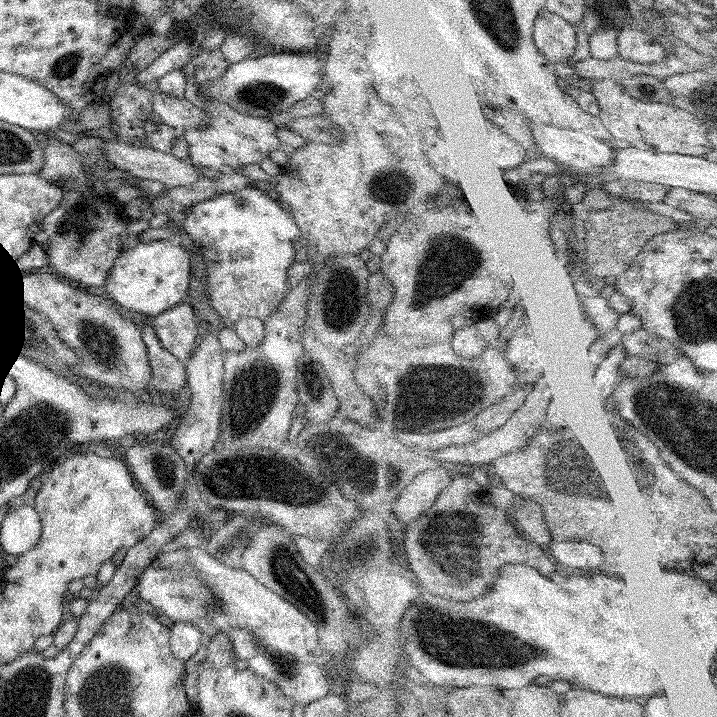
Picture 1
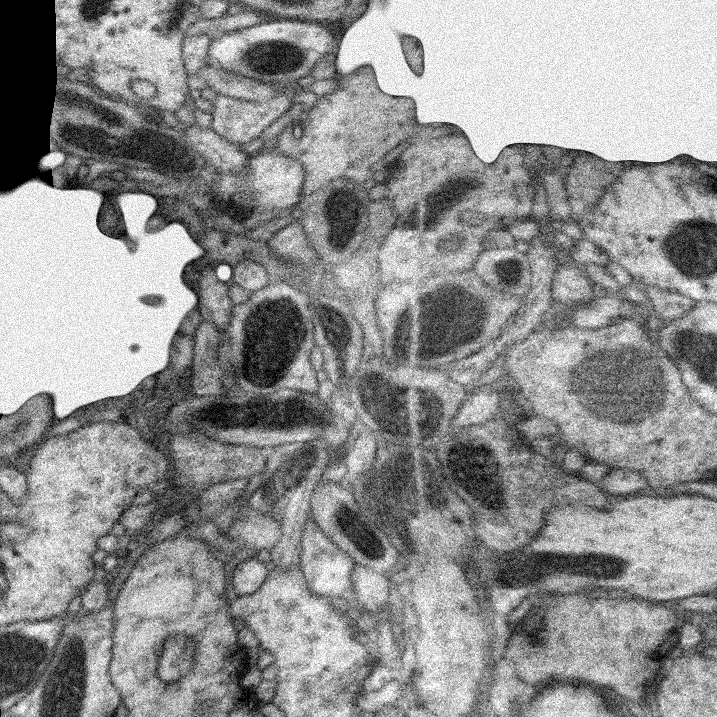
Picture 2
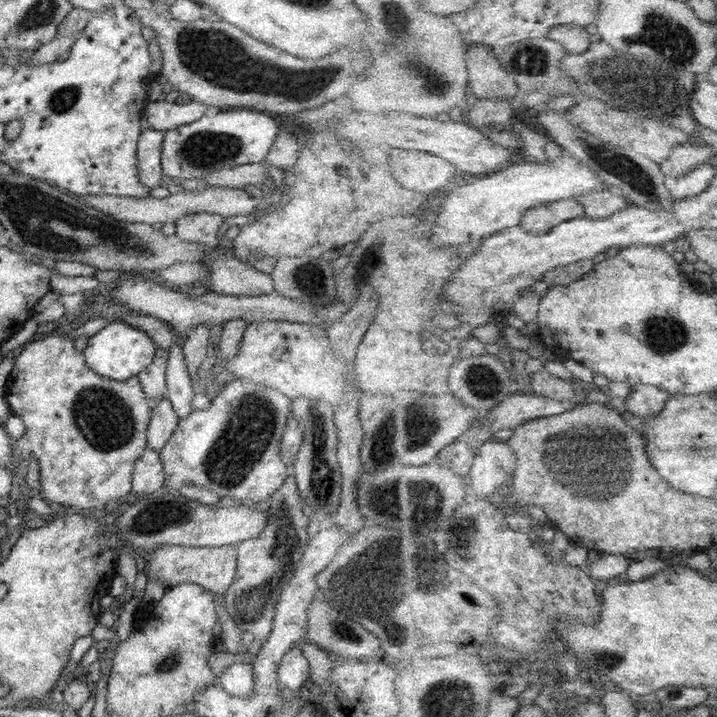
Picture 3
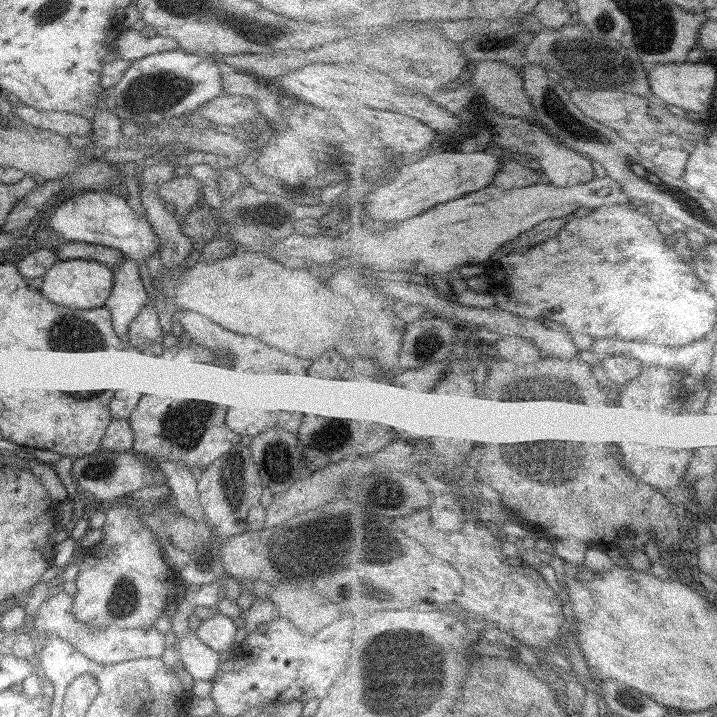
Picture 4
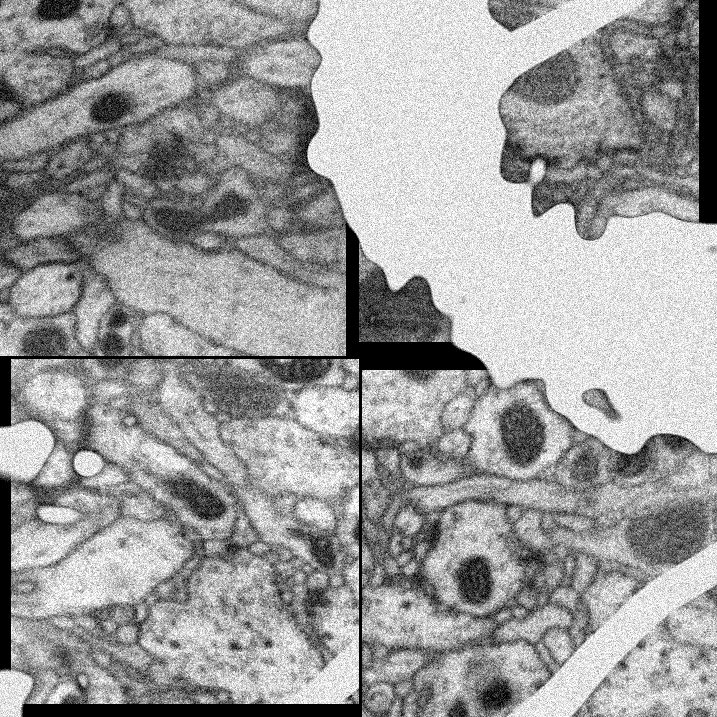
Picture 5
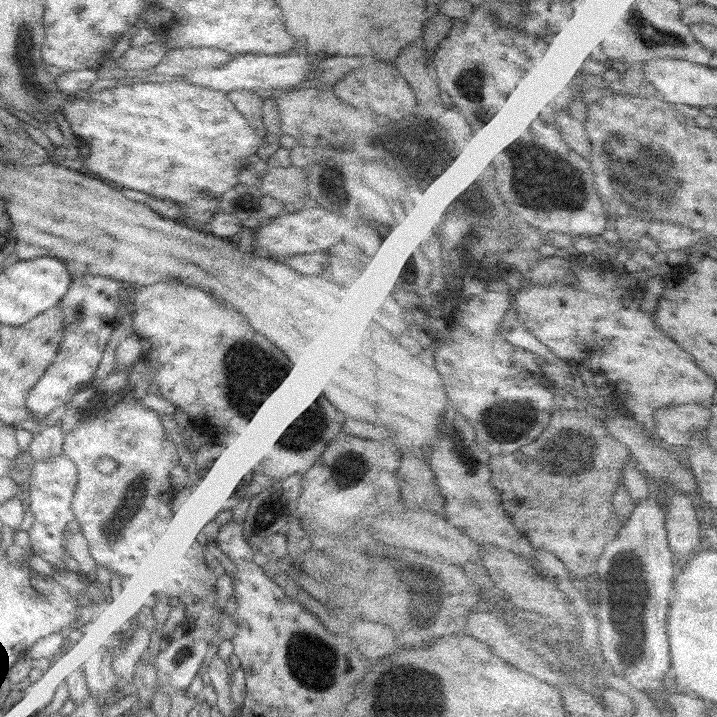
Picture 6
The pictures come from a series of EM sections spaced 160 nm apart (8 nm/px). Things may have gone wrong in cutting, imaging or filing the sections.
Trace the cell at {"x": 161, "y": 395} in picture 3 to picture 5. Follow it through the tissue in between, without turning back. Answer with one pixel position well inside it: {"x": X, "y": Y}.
{"x": 96, "y": 299}

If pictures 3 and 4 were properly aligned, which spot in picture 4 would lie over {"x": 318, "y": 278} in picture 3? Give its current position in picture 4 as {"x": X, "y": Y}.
{"x": 288, "y": 223}

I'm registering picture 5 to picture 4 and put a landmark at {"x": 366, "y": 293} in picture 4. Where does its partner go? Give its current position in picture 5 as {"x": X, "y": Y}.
{"x": 16, "y": 638}

